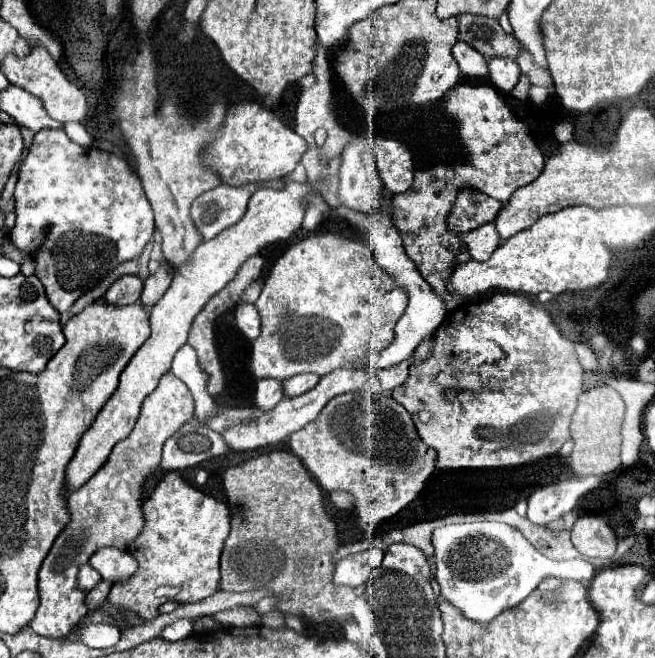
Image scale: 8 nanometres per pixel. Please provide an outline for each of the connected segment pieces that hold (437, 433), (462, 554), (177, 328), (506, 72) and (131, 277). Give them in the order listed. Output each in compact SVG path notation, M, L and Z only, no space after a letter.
M497 292L489 300L465 302L457 310L453 310L445 316L445 322L435 332L433 354L427 360L419 362L419 364L413 364L409 368L407 382L393 390L393 398L411 412L421 440L425 440L427 446L437 450L437 468L441 468L441 470L459 470L459 468L481 468L481 470L485 470L485 468L513 468L513 466L535 462L537 458L555 456L559 452L559 448L569 440L571 414L577 406L577 396L581 392L583 392L583 368L577 362L573 342L559 332L559 328L553 324L547 310L541 304L531 302L523 294Z
M499 522L441 526L433 532L433 546L435 546L435 580L441 586L441 596L457 610L461 610L465 618L477 622L489 622L497 618L501 612L519 606L519 602L523 602L545 576L559 576L573 580L591 580L595 576L595 566L591 562L583 558L565 560L565 562L549 560L519 530Z
M287 182L285 188L281 190L275 188L255 190L249 200L249 208L245 216L235 226L199 244L195 254L191 254L191 260L175 270L175 278L169 290L151 308L153 332L149 340L135 352L127 368L121 372L121 380L115 394L99 410L95 422L81 438L81 448L77 448L73 460L67 466L67 490L81 488L107 462L113 446L133 430L143 400L147 398L147 394L151 394L157 388L159 378L171 368L171 360L175 352L187 342L193 318L209 302L209 298L213 298L219 290L227 286L229 280L235 278L237 270L249 256L255 256L265 244L287 240L295 230L301 228L305 216L303 198L311 194L311 190L313 190L311 184L297 184L297 182Z
M497 56L497 58L491 58L487 66L489 66L491 84L495 84L501 92L509 92L515 88L519 80L519 66L513 58Z
M125 274L109 286L105 298L109 298L109 302L125 306L141 298L141 290L143 290L143 280L135 274Z

